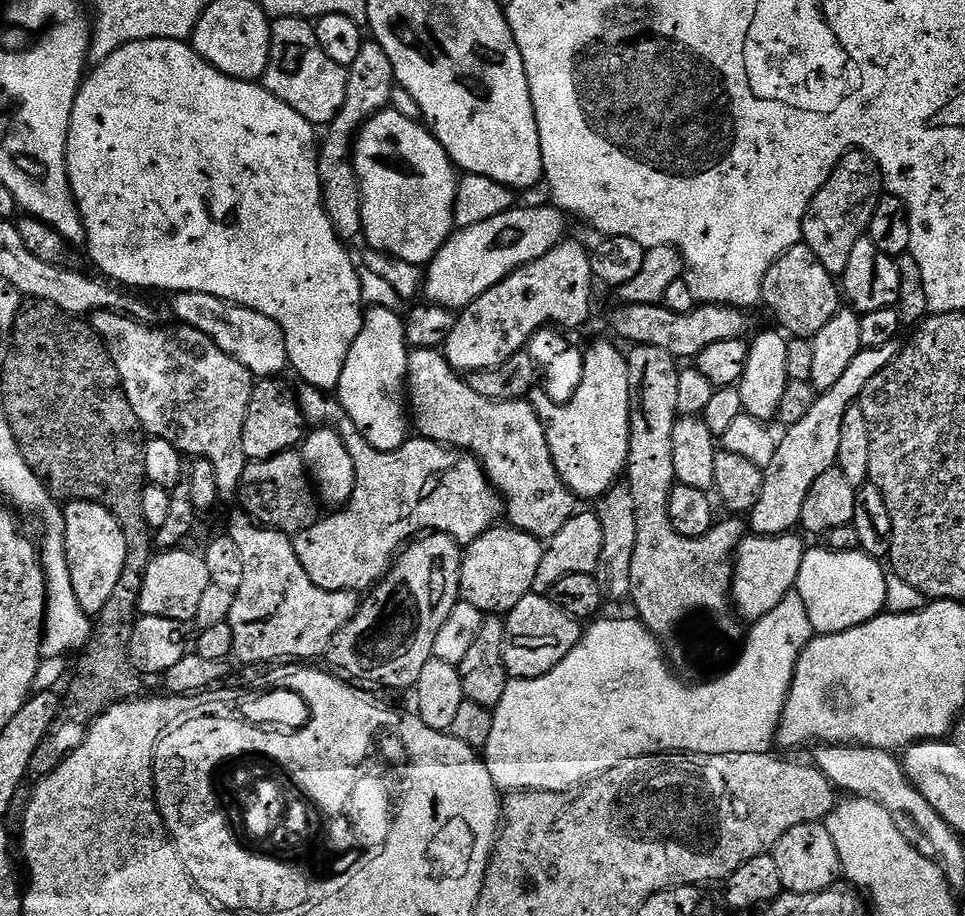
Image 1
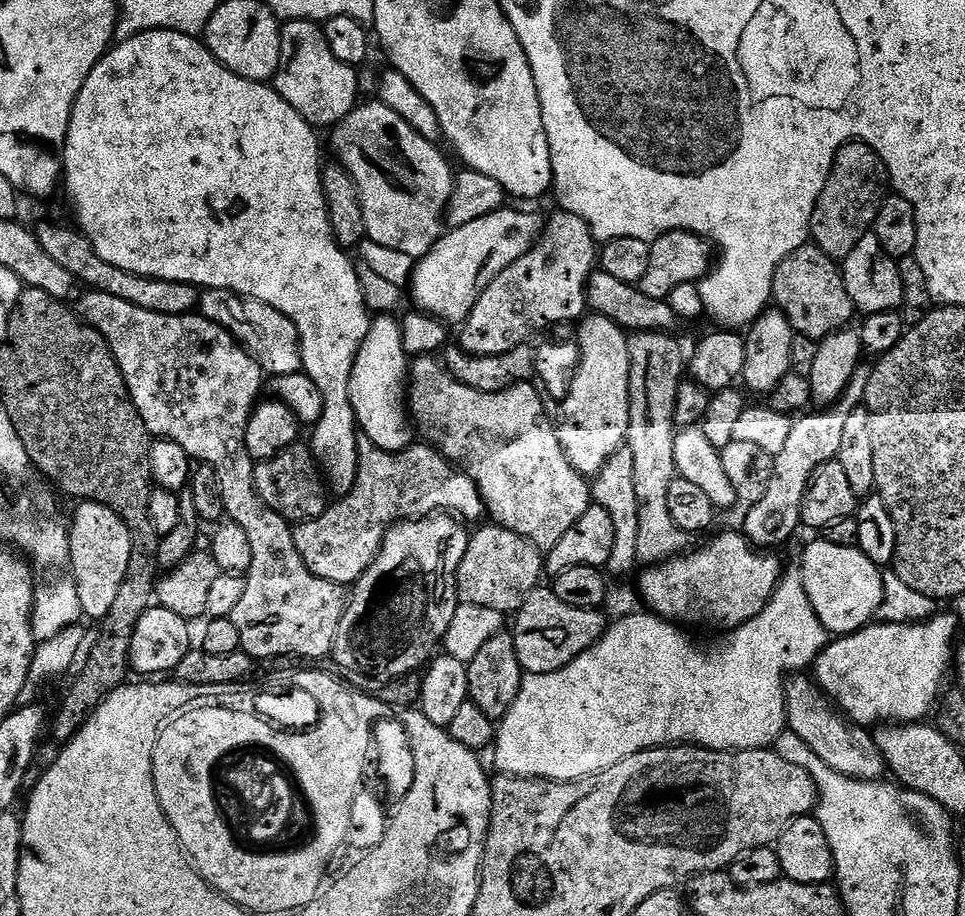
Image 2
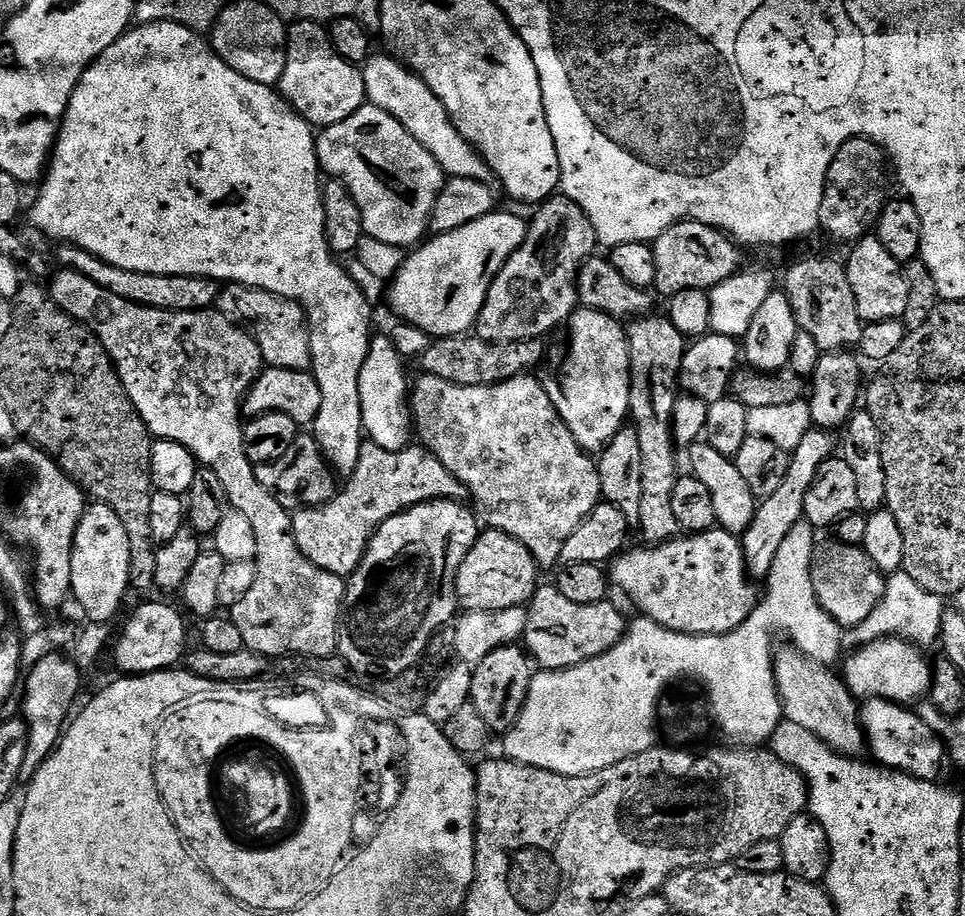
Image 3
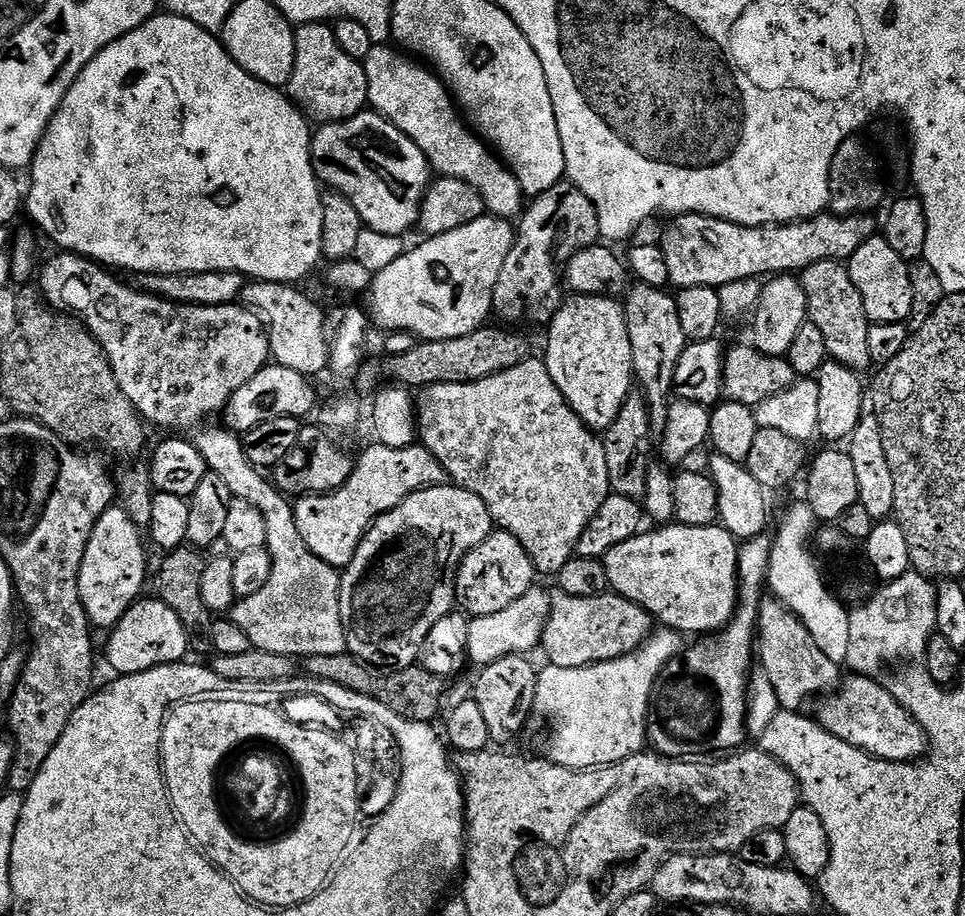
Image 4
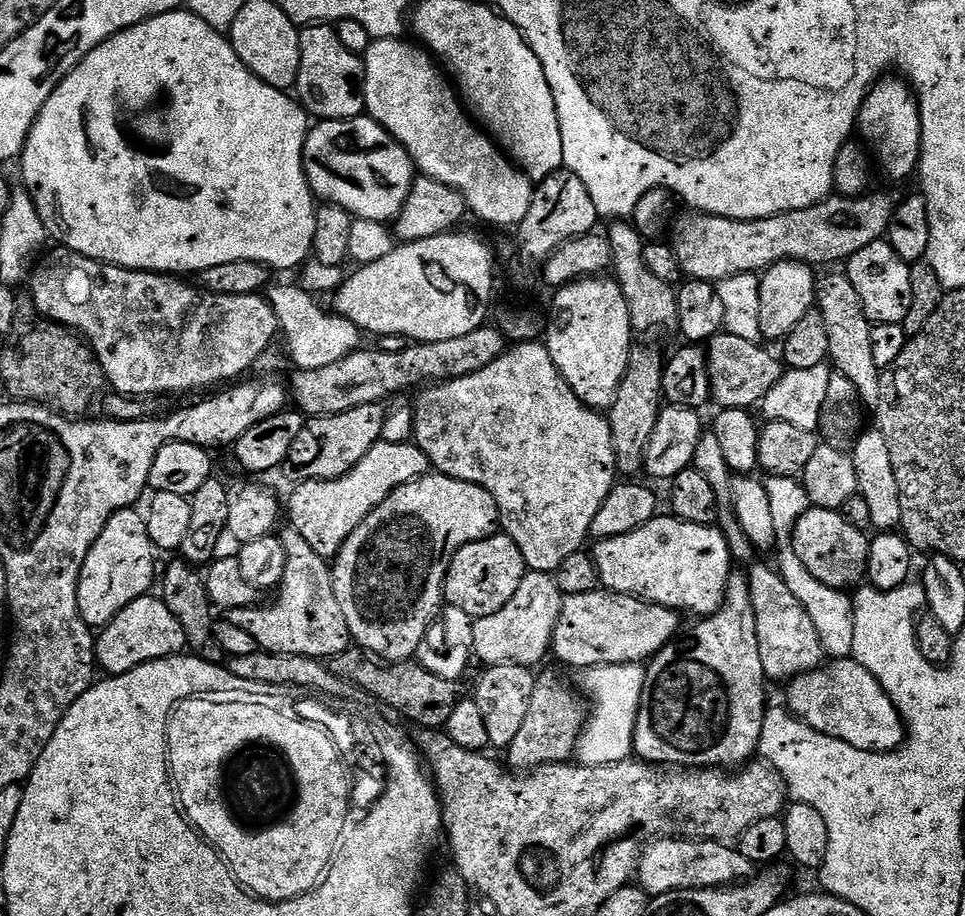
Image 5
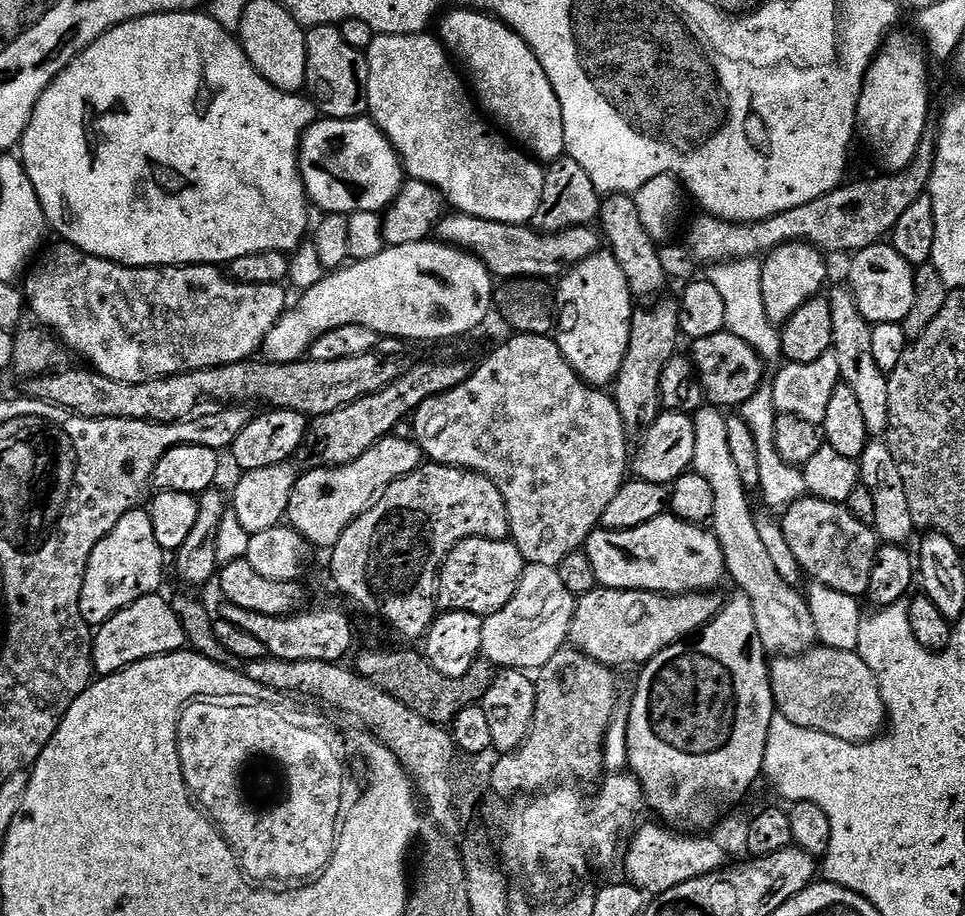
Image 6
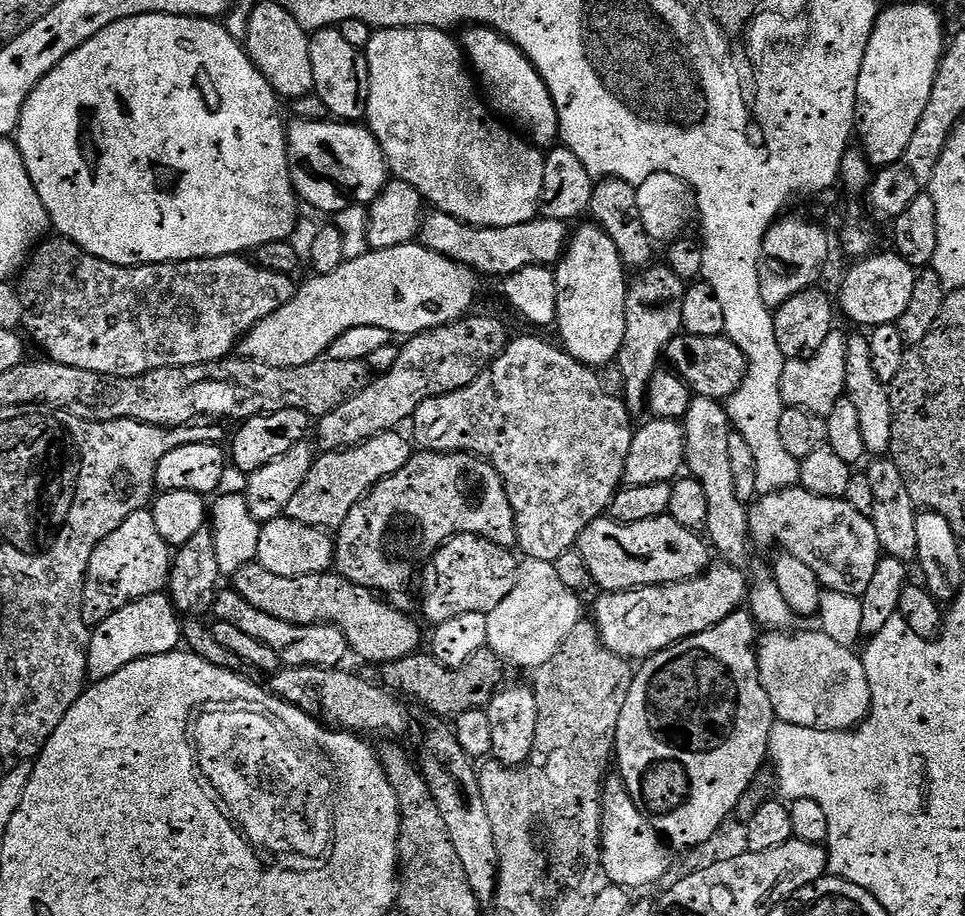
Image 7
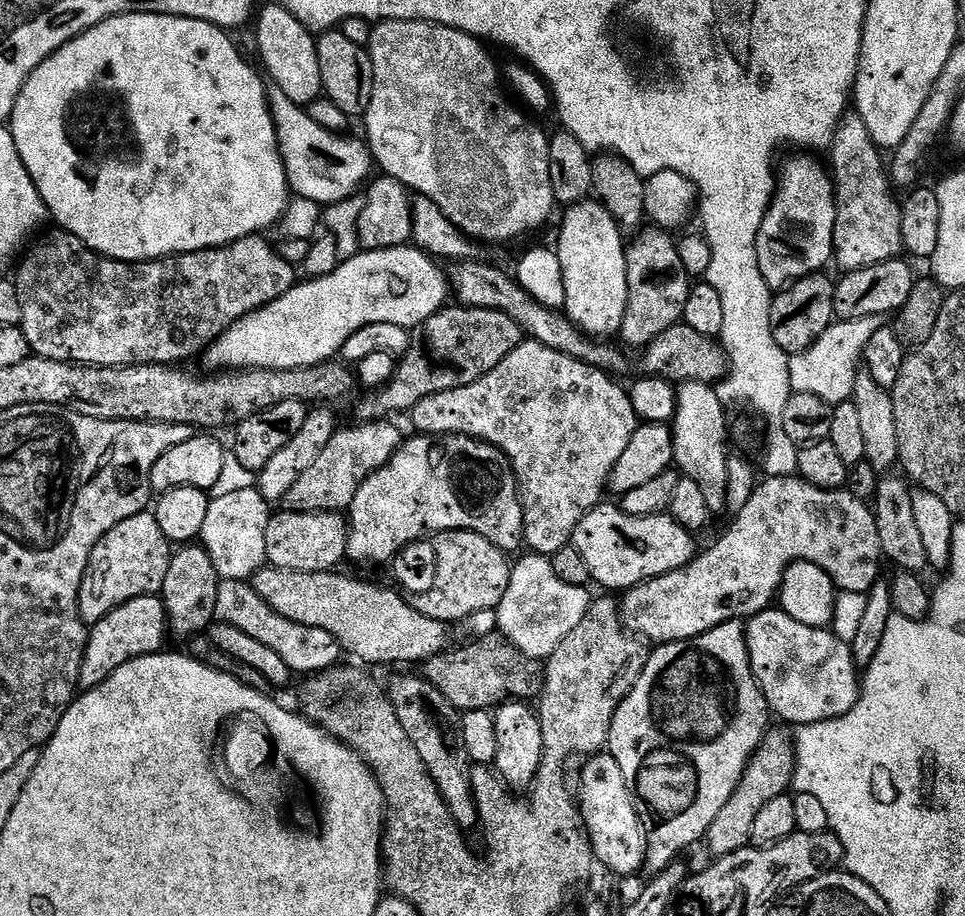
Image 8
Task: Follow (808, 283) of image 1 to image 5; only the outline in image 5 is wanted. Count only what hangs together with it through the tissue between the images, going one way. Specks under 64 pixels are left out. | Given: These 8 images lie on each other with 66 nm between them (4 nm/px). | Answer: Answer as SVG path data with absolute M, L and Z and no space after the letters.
M828 270L816 281L816 308L822 322L826 326L826 338L830 338L830 364L839 375L850 378L854 382L854 390L858 390L860 403L865 409L874 410L880 401L880 378L882 370L874 366L873 346L870 334L873 324L866 318L866 310L862 306L862 298L858 298L858 290L854 290L854 282L843 271Z

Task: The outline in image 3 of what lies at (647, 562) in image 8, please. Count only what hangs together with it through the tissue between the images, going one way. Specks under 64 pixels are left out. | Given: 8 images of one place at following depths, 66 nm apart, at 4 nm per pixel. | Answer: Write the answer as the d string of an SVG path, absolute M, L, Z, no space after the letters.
M717 526L709 532L681 534L664 544L643 547L629 547L611 561L610 580L636 603L636 608L640 611L637 613L643 614L647 619L691 636L724 636L742 626L742 622L746 622L746 618L750 618L750 614L756 609L757 585L750 582L744 561L744 545L739 535Z

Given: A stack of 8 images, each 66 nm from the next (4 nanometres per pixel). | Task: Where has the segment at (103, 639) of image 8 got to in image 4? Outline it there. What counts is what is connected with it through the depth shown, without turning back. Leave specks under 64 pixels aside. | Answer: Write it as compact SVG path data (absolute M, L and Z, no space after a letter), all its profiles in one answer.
M141 598L122 614L122 618L110 629L108 636L108 664L116 676L138 674L163 664L178 664L189 655L190 649L182 620L159 598Z

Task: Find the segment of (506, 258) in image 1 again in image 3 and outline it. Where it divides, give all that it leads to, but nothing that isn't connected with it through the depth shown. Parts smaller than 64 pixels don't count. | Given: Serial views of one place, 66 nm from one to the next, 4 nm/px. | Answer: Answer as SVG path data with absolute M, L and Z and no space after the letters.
M494 210L490 214L478 218L478 222L458 226L458 230L441 232L425 239L405 259L399 274L390 284L392 308L400 315L399 319L403 323L418 326L434 338L463 336L473 331L478 314L486 302L488 285L494 282L494 278L502 270L502 266L506 266L508 259L516 253L518 246L522 246L522 242L528 237L529 221L527 219L523 220L522 217L515 216L512 212L500 211Z

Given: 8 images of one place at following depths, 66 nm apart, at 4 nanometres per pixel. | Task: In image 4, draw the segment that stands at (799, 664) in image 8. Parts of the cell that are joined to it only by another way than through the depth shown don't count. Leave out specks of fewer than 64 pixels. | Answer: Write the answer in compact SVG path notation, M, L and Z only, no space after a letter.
M852 674L852 677L845 679L843 683L841 683L838 694L832 694L827 697L823 701L825 702L824 705L821 706L820 709L814 713L814 719L819 725L819 727L823 728L825 732L828 732L829 735L833 736L834 738L841 740L842 742L849 744L850 746L857 748L858 750L862 750L866 754L870 754L871 756L876 756L879 760L889 760L890 762L902 762L903 764L909 763L914 760L921 759L929 751L930 745L928 742L928 736L922 730L922 726L909 714L909 712L903 708L902 705L897 702L895 696L892 695L891 691L887 687L883 688L882 685L876 681L876 678L873 678L871 675L868 674Z

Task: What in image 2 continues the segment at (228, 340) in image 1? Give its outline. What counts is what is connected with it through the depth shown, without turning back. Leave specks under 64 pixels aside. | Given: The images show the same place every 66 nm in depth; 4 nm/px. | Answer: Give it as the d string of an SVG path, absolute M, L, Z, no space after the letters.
M210 288L201 293L198 312L210 322L221 324L235 340L240 341L269 377L301 371L296 327L286 314L274 310L274 306L266 306L266 302L251 300L249 296L235 295L230 290Z

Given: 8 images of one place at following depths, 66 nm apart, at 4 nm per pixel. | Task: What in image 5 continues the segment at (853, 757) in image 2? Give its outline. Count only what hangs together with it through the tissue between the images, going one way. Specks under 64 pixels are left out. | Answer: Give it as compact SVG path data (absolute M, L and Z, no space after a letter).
M756 564L747 569L750 600L754 602L754 618L758 626L758 654L762 654L762 670L769 681L787 682L804 672L813 672L825 663L826 653L806 614L806 606L794 598L790 586L780 577L775 567Z

